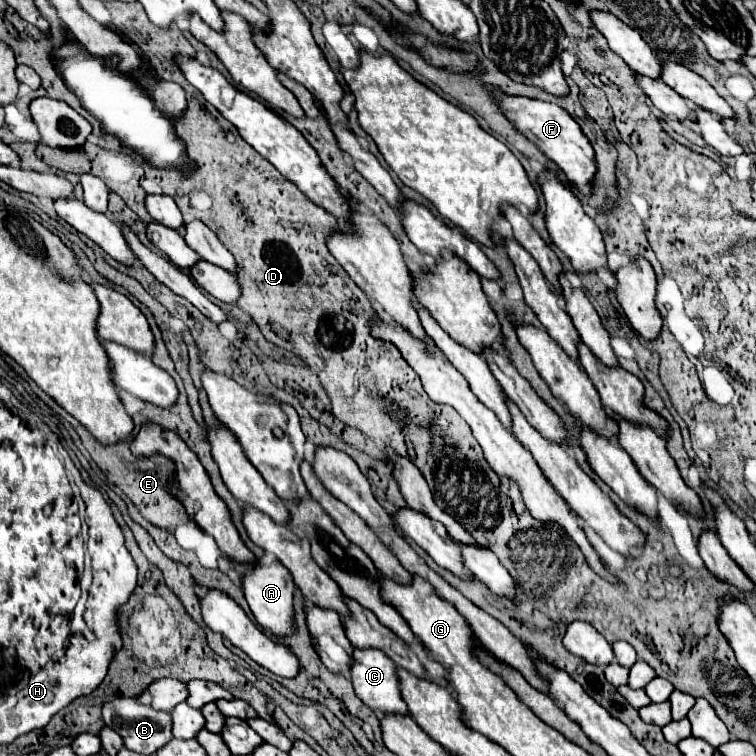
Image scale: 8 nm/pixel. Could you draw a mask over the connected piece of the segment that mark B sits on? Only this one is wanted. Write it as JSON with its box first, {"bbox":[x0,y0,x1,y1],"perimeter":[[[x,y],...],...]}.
{"bbox":[102,698,172,754],"perimeter":[[[116,698],[112,702],[106,702],[102,706],[102,716],[104,716],[104,724],[122,736],[124,746],[128,750],[134,750],[140,754],[154,754],[158,748],[162,748],[172,738],[170,714],[152,710],[150,706],[144,706],[144,704],[138,704],[134,698]]]}

